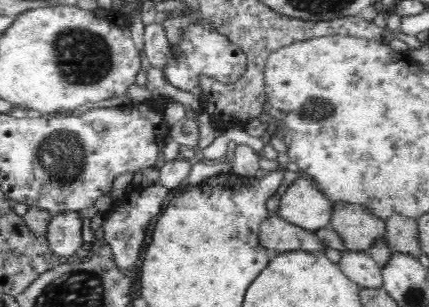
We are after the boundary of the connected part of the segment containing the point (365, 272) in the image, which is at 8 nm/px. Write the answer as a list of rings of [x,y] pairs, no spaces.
[[[343,248],[340,251],[339,269],[360,287],[375,287],[382,283],[380,265],[367,249]]]

